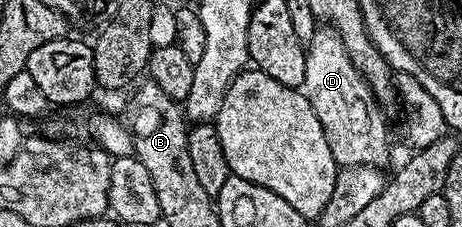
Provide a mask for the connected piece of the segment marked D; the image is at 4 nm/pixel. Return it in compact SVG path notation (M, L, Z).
M333 29L315 31L306 47L301 90L312 105L324 129L324 137L328 137L328 149L332 149L332 157L339 165L354 167L358 163L369 163L372 167L385 168L386 158L390 155L390 143L386 140L383 108L371 95L365 77L358 72L356 65L352 65L340 37Z

